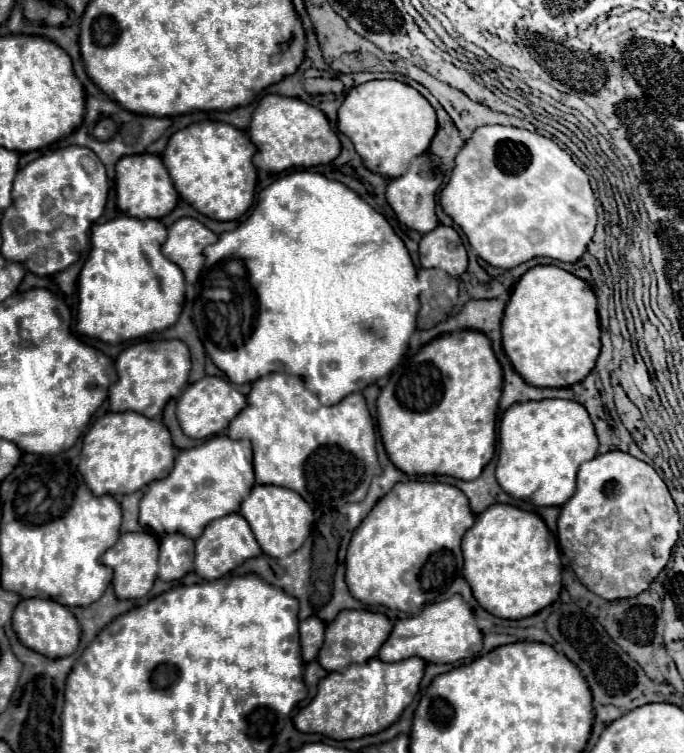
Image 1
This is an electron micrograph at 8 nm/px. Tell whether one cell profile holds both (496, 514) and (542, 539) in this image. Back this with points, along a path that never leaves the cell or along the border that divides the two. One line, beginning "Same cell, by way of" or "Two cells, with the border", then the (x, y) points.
Same cell, by way of (527, 517)

